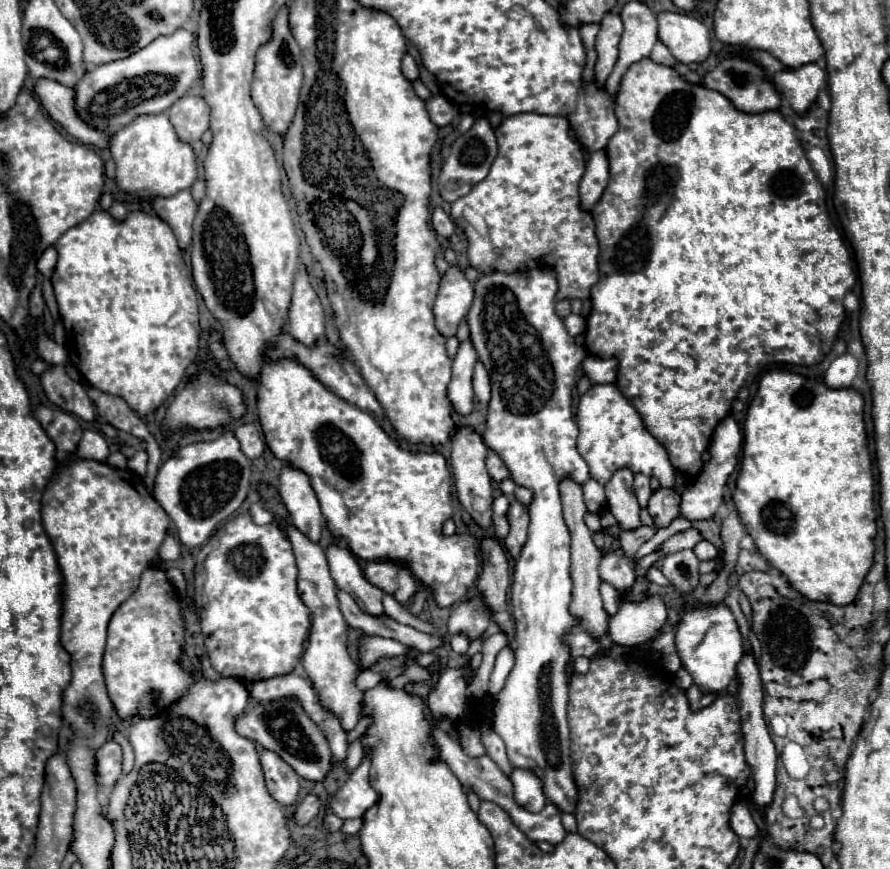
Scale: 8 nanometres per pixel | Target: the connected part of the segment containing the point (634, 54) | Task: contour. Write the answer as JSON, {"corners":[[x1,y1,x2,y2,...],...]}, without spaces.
{"corners":[[634,1,624,5,620,17,624,23,624,33,620,39,620,57,612,75,606,79,606,89,610,95,616,95,616,89,626,69,632,63,648,57,652,53,652,47,658,41,656,17,646,3]]}

